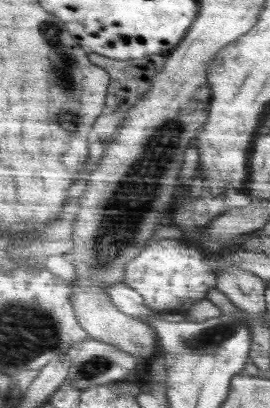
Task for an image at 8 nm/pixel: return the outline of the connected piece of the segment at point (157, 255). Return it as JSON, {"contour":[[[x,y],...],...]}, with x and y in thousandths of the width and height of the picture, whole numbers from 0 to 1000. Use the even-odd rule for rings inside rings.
{"contour":[[[574,588],[467,650],[456,691],[530,723],[537,748],[585,762],[685,772],[715,745],[767,730],[774,711],[804,701],[804,679],[774,664],[770,635],[744,610],[693,591]]]}

